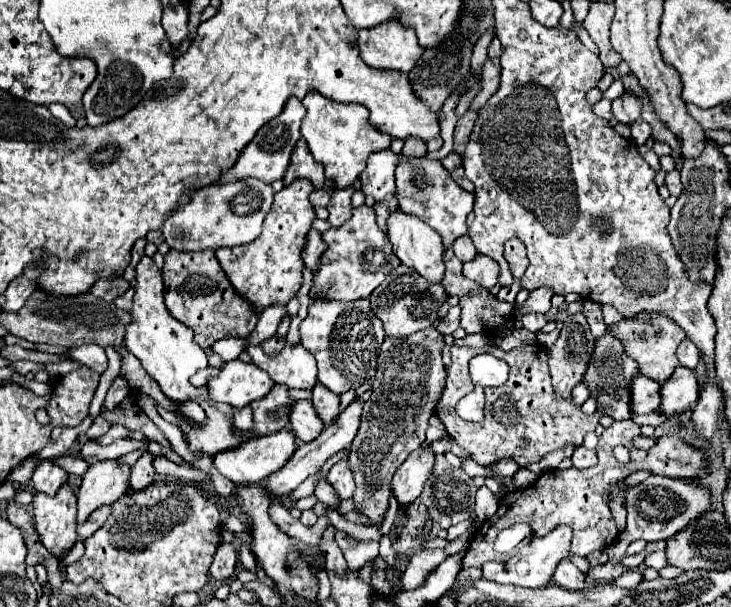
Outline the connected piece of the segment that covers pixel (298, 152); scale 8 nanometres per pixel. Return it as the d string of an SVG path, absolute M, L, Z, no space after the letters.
M300 139L292 151L292 157L290 157L290 165L286 169L286 175L282 177L284 185L290 185L294 179L298 177L306 177L312 181L314 189L322 189L324 187L324 169L320 163L314 161L308 145L304 139Z

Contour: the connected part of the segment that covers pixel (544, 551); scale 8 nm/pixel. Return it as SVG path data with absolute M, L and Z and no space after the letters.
M556 527L546 537L534 537L526 547L522 547L506 563L494 563L494 561L484 563L482 567L484 577L502 585L518 585L518 587L530 587L530 589L546 587L552 581L554 567L558 567L558 563L570 555L570 539L572 539L570 527Z

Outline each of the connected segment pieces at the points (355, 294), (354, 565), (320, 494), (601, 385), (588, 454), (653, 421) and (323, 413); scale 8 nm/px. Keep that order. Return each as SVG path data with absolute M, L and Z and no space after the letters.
M368 205L354 209L352 217L344 225L330 227L322 237L328 249L322 253L320 269L314 271L314 285L310 289L312 301L326 299L352 303L358 299L368 299L384 277L400 265L398 257L392 253L388 237L376 225L374 209Z
M336 531L336 543L344 553L344 559L350 569L360 569L368 559L374 559L378 555L378 541L362 541L356 543L354 539L348 539L344 531Z
M322 477L322 479L316 483L314 495L316 495L318 501L324 503L324 505L330 505L330 507L338 507L338 505L340 505L338 495L334 495L334 487L330 487L330 483L326 483L326 477Z
M606 333L604 337L596 339L596 347L594 347L594 355L590 359L590 365L586 369L586 383L590 385L590 393L594 397L598 397L598 409L606 411L606 415L610 415L612 419L630 419L632 411L630 411L630 381L632 377L638 373L638 365L622 353L622 345L618 339L614 339L610 333Z
M578 447L572 455L572 463L576 469L586 469L586 467L594 467L594 463L598 463L596 451L590 451L586 447Z
M650 413L650 415L632 415L632 421L638 423L638 425L652 425L652 427L658 427L660 423L664 423L668 417L664 415L658 415L658 413Z
M316 383L316 387L312 389L312 405L324 425L332 423L340 415L340 397L332 391L326 391L326 387L322 387L320 383Z

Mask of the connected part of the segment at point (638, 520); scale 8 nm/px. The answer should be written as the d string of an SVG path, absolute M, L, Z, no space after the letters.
M650 475L646 481L642 481L640 485L634 485L634 487L626 487L624 481L618 481L608 489L606 499L612 501L618 493L624 493L628 525L626 525L626 531L617 536L614 543L606 549L609 563L612 565L622 563L622 559L626 557L627 547L632 541L668 539L674 533L678 533L680 529L684 529L692 519L700 517L710 505L710 493L706 489L702 489L694 483L686 483L682 479L672 479L672 477L662 477L662 475Z

